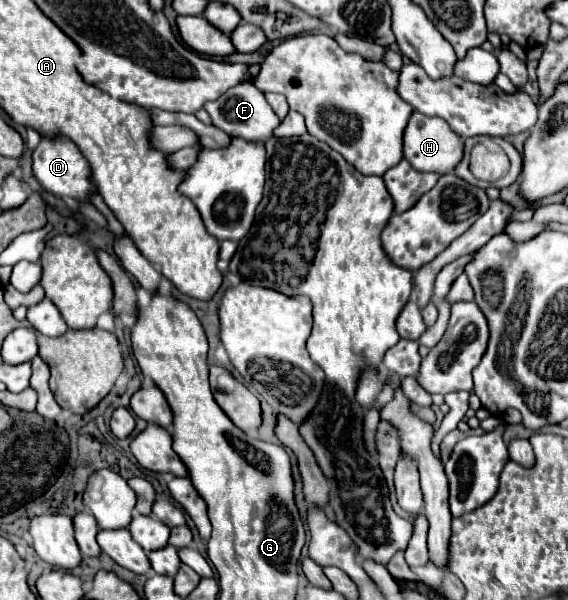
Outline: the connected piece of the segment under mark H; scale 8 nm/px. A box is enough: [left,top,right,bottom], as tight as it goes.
[404,112,462,174]

